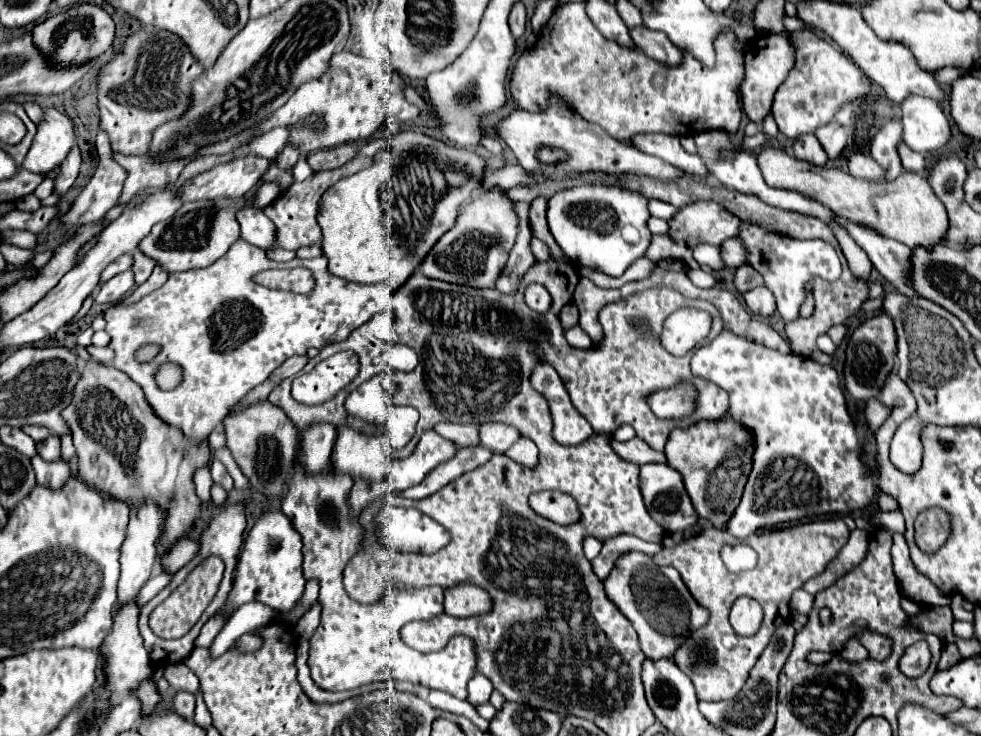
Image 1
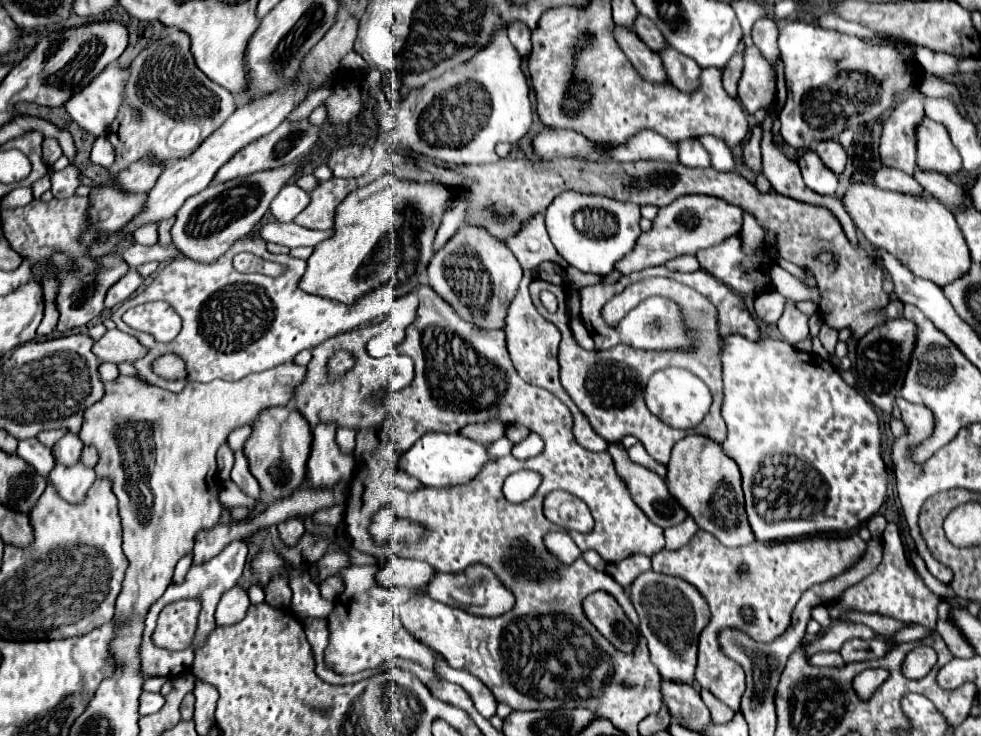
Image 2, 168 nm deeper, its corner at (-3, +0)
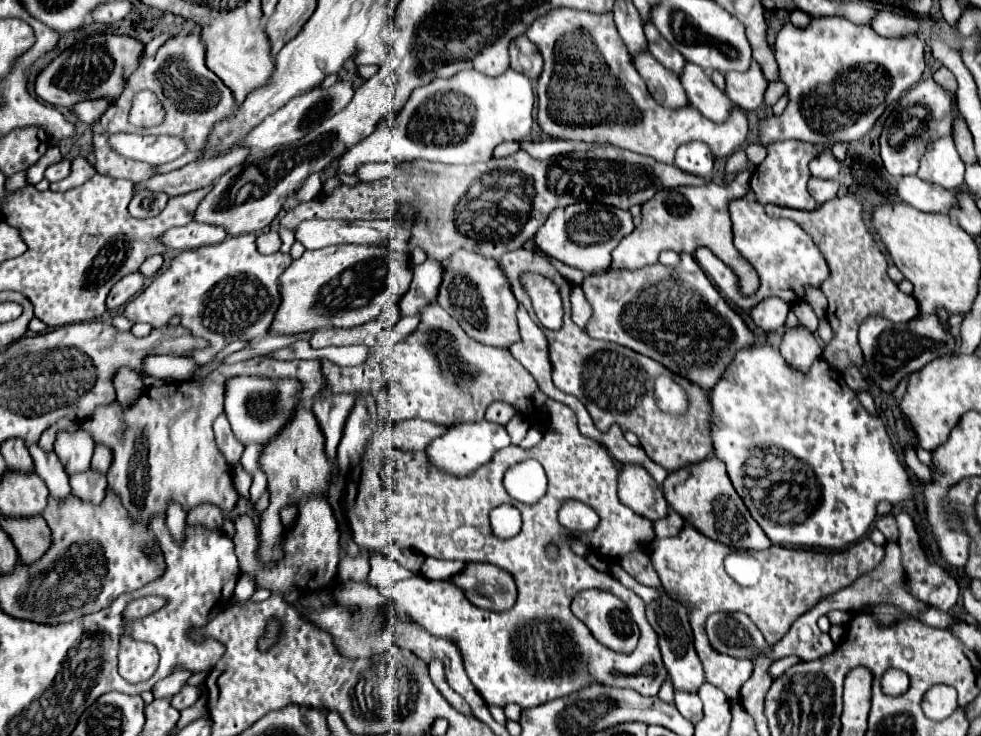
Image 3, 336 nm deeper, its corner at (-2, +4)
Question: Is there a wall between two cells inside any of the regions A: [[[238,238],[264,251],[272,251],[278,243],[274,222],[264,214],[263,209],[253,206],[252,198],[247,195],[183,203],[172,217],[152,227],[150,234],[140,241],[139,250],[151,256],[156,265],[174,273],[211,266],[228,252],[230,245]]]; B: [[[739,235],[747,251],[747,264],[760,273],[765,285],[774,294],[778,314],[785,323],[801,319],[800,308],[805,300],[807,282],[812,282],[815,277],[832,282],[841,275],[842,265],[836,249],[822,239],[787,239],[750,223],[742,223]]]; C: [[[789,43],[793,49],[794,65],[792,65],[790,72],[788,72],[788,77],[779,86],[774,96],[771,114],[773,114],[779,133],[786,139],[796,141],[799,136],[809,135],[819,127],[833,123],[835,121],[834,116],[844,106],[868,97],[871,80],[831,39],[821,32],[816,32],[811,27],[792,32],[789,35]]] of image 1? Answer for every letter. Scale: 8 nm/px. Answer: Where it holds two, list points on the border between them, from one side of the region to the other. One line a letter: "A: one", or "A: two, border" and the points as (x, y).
A: two, border (251, 204), (247, 204), (236, 215), (240, 237)
B: one
C: one

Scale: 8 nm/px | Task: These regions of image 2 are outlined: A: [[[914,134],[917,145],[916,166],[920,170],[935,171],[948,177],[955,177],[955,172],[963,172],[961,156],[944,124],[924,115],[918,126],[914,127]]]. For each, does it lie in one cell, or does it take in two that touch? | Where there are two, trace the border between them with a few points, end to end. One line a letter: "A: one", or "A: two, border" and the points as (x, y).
A: one

